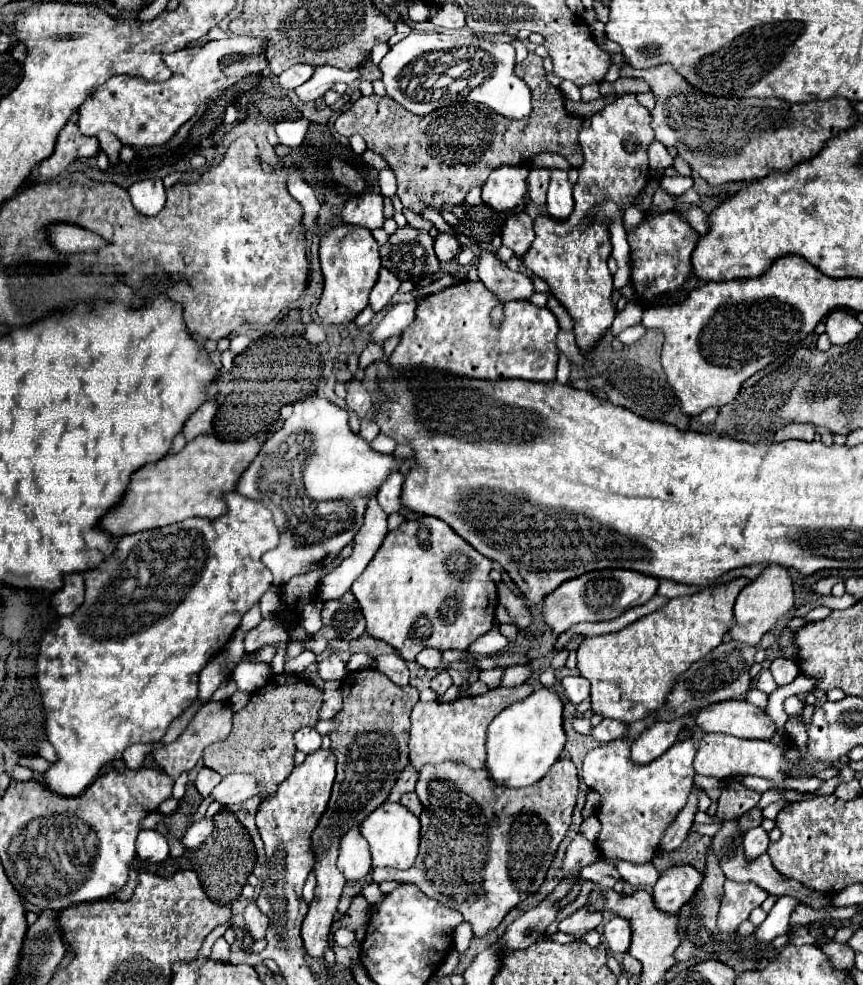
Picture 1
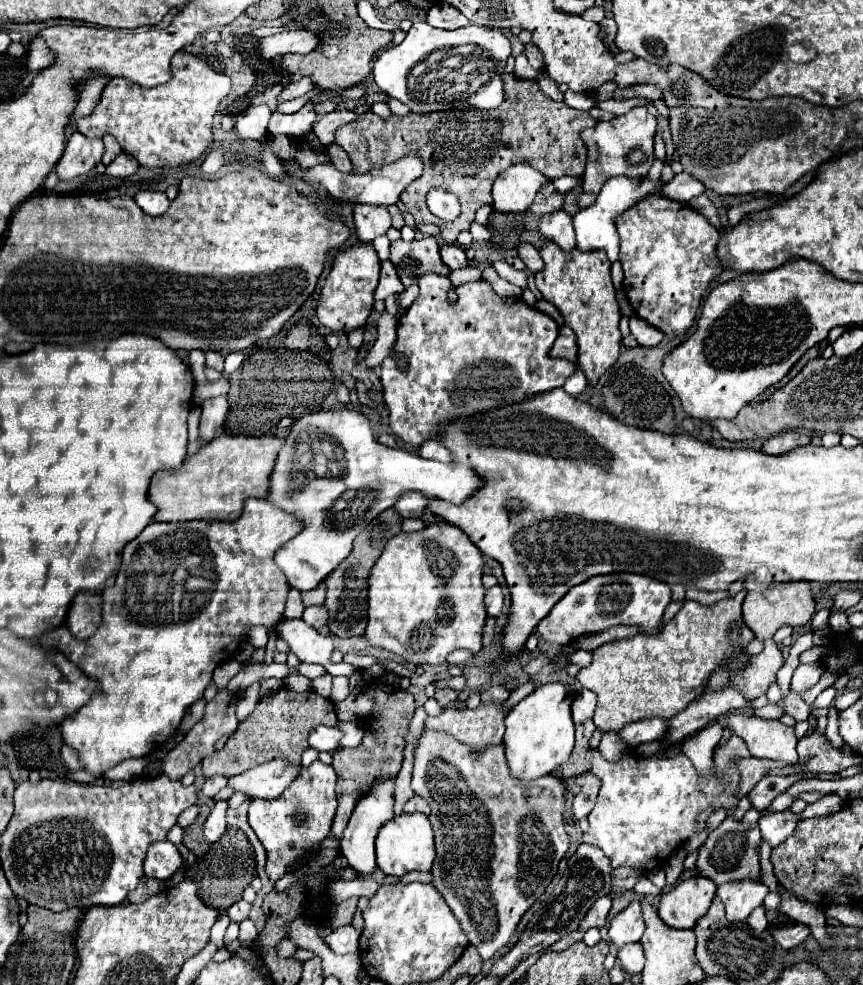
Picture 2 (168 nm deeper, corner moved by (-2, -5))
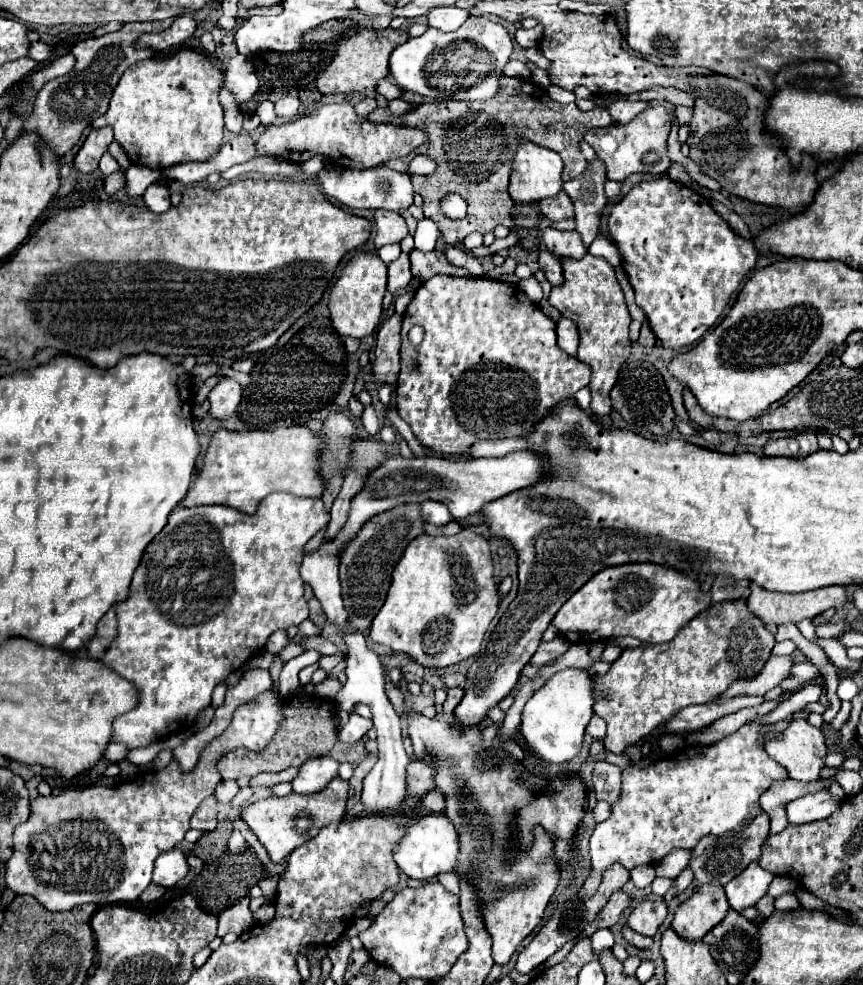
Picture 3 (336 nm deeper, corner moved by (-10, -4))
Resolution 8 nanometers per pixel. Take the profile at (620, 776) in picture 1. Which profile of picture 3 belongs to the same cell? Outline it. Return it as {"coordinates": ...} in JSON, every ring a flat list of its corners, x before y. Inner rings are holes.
{"coordinates":[[746,724,716,744,692,746,648,768,628,766,622,772,622,796,612,804,612,816,596,824,590,838,592,874,582,886,582,898,594,896,602,874,616,862,632,870,640,864,660,862,674,848,692,850,704,836,744,830,762,812,760,796,772,782,788,778,786,768,764,750,772,738,782,738,782,730,766,724]]}

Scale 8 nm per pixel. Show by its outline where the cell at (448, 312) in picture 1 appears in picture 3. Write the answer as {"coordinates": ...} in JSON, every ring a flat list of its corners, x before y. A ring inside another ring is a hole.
{"coordinates":[[436,276,420,284,404,312,396,410,410,424,414,436,434,452,464,454,478,440,524,438,534,432,546,414,572,398,588,382,590,368,558,348,556,322,514,284,492,278],[410,326,424,328,424,340,418,346,410,346]]}

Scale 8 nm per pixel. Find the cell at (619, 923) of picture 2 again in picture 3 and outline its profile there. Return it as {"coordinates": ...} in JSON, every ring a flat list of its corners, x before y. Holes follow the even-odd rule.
{"coordinates":[[640,902,628,916,626,926,644,936,654,936,658,932,660,924,664,922,664,918,666,918,664,902]]}

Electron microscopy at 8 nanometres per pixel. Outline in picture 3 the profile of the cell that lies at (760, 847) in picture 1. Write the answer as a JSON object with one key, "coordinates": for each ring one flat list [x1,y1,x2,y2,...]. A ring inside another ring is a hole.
{"coordinates":[[818,790,812,794,804,794,788,804,788,822,792,824,806,824,828,818,832,812,840,808,842,800,832,798,828,790]]}

